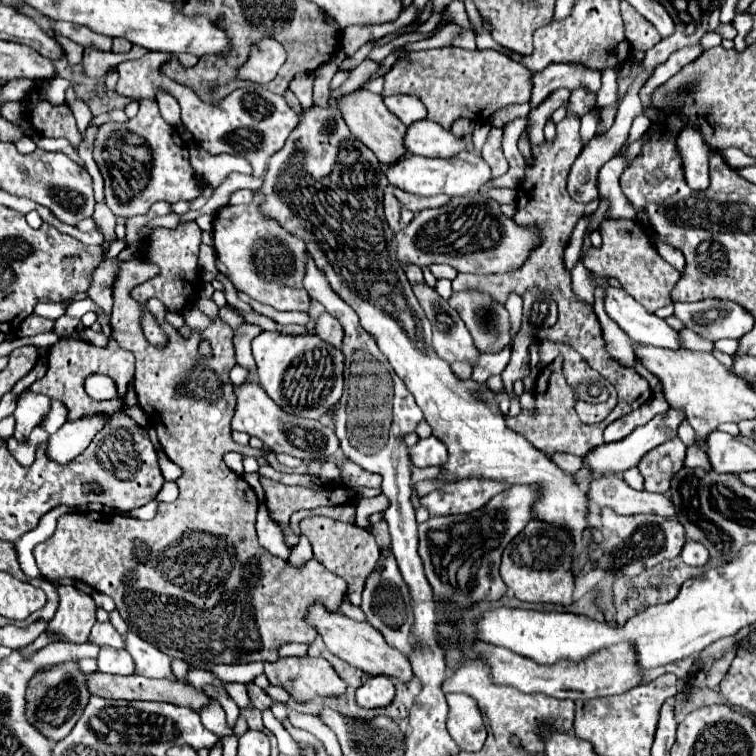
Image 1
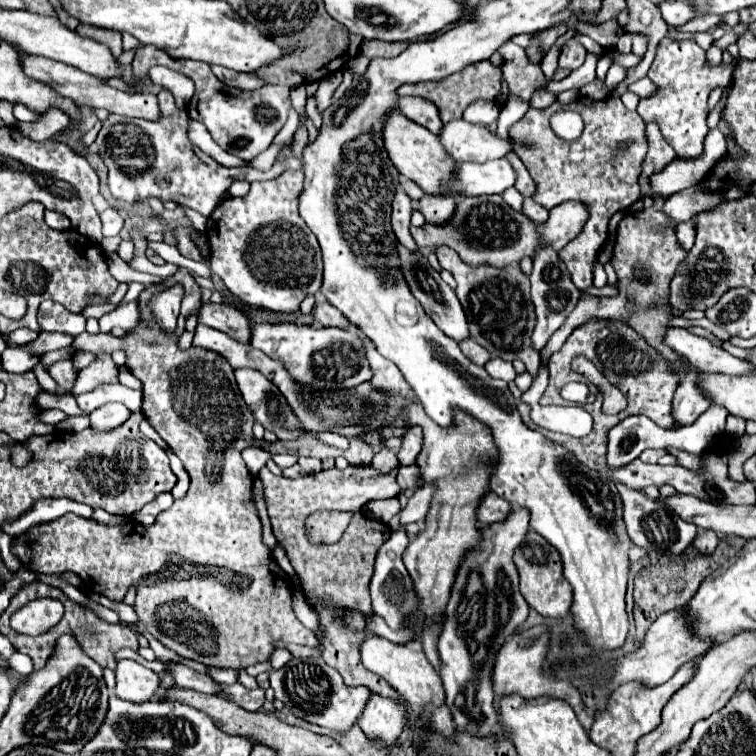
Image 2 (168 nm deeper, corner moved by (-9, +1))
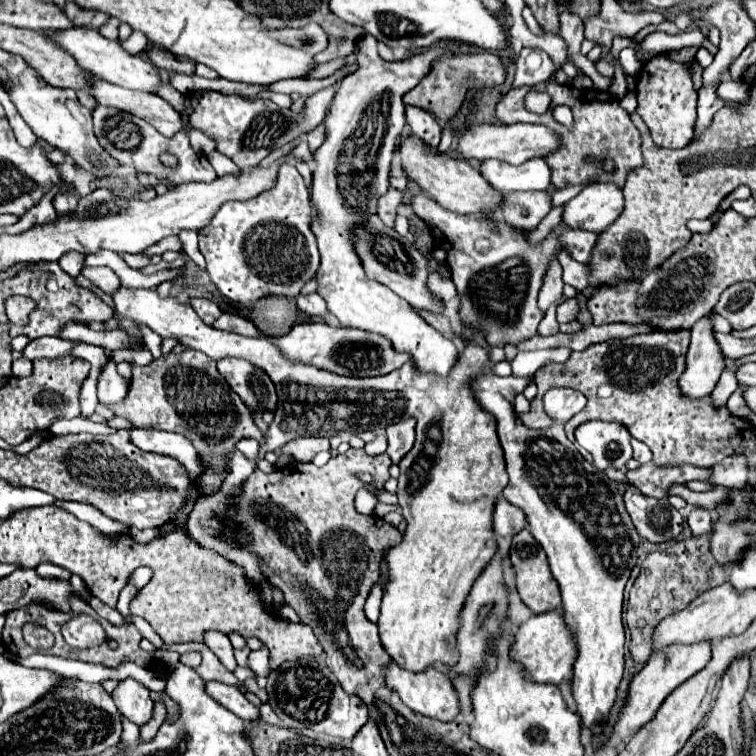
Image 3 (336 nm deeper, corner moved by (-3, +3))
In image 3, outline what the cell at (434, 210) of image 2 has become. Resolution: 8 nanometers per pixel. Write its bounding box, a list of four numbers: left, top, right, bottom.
[411,192,597,346]

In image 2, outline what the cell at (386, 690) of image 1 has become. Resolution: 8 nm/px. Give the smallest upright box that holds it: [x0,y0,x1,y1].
[359,696,405,748]

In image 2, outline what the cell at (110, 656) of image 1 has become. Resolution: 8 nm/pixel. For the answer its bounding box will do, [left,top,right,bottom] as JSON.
[115,660,161,704]

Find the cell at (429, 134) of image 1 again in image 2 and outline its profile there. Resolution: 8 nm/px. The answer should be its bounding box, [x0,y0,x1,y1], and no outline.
[439,120,515,162]

